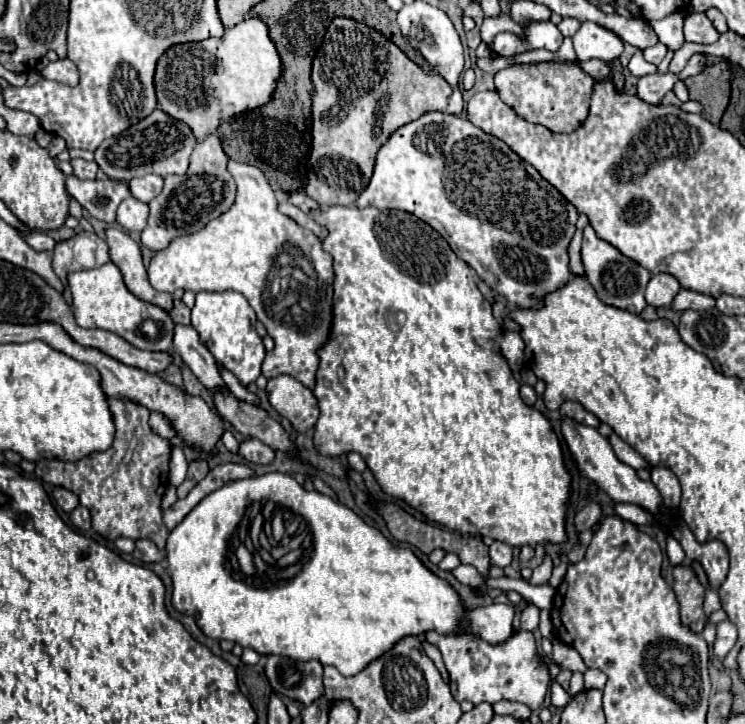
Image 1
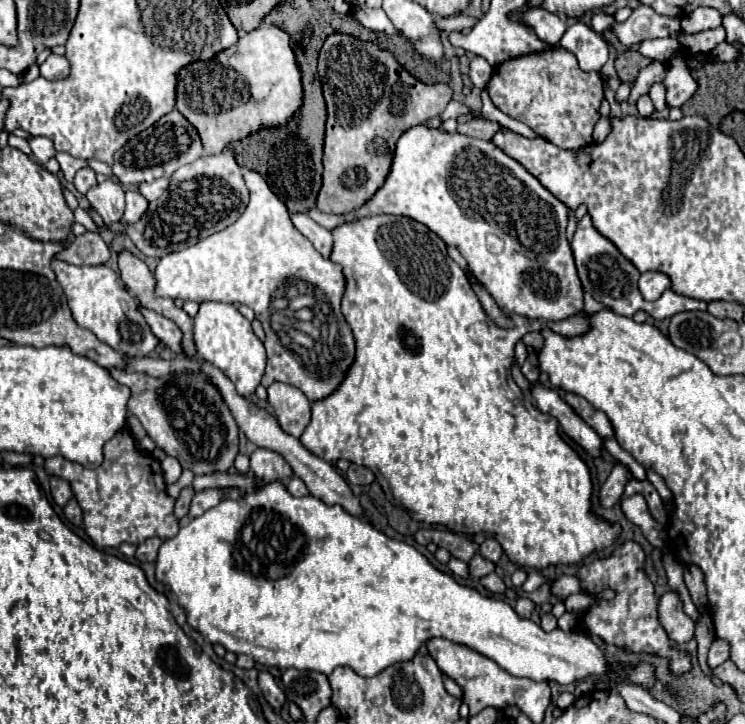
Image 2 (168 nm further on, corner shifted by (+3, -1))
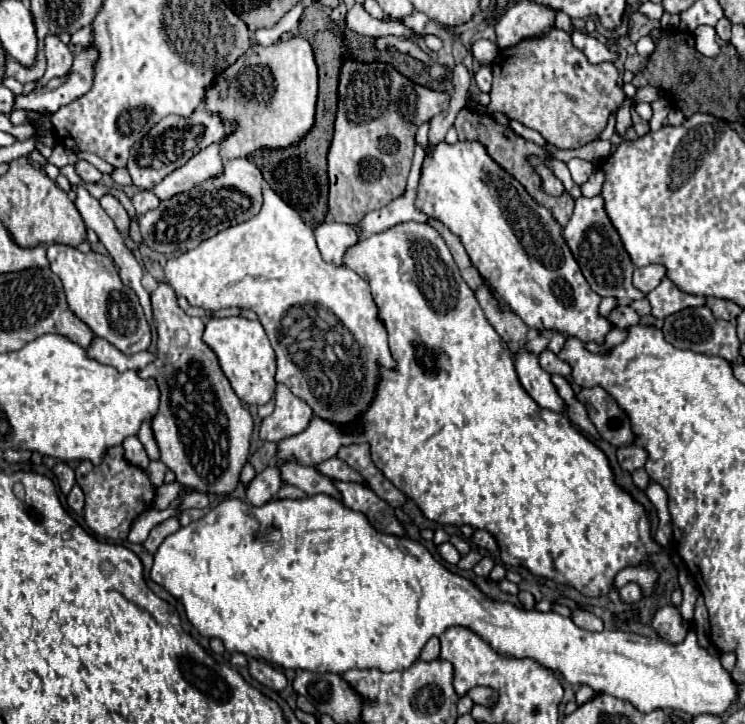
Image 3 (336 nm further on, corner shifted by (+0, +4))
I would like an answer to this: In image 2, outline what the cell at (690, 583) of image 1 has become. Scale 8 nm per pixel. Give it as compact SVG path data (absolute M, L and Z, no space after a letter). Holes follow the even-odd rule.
M668 591L658 605L658 621L668 633L670 641L684 645L694 637L694 621L682 611L682 603L676 593Z

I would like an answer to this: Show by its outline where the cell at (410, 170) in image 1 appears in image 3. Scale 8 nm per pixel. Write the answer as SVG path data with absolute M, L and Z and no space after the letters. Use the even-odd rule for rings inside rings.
M459 140L455 144L439 142L435 146L425 146L425 158L421 164L421 176L417 184L415 208L433 216L441 224L445 224L459 240L463 242L473 266L479 274L495 288L497 296L533 330L553 330L575 336L583 342L595 340L603 342L605 334L611 328L611 322L597 314L597 306L601 302L599 294L595 294L585 276L579 270L565 238L563 228L553 218L553 212L539 204L525 186L511 176L505 168L501 168L487 152L481 142Z

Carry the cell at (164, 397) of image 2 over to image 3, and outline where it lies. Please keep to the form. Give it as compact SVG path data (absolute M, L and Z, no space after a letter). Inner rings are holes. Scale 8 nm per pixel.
M159 282L151 292L151 306L159 336L157 360L139 370L139 376L153 378L161 394L159 410L151 418L161 462L175 472L179 484L201 492L227 494L235 488L249 456L251 414L243 408L225 374L219 370L215 352L201 340L203 320L187 316L177 306L177 296L167 282Z

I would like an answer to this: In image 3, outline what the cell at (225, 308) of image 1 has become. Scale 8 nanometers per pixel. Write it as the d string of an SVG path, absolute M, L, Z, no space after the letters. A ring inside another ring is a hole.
M209 316L205 322L203 342L217 354L221 370L241 402L261 406L271 400L275 392L275 352L261 322L253 322L243 316Z

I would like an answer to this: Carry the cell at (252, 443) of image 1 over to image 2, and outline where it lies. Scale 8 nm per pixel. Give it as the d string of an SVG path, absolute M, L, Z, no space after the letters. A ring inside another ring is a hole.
M256 449L250 455L250 471L262 479L266 485L280 481L286 483L290 477L294 477L292 467L284 461L282 455L278 455L276 451L268 451L268 449Z

